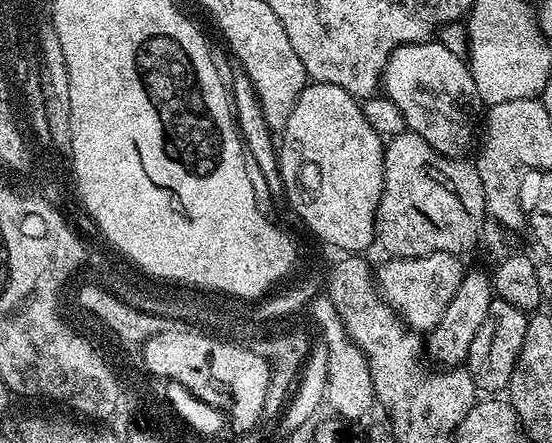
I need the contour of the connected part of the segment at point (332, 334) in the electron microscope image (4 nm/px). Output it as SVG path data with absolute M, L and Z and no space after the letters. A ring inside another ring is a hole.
M320 294L310 304L310 314L318 324L321 339L328 346L328 376L326 387L326 402L344 418L356 420L362 417L371 406L375 405L373 382L370 380L369 364L364 353L353 343L345 332L344 322L338 316L333 301L328 295Z

